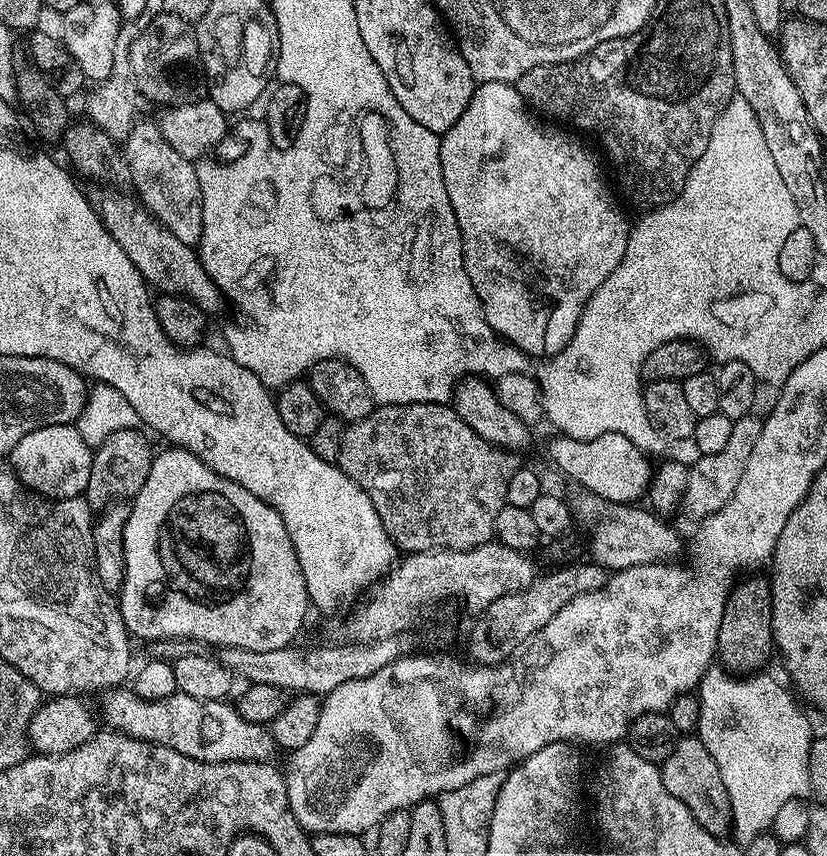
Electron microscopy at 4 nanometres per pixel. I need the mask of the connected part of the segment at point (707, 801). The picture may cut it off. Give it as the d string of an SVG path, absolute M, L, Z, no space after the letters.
M684 734L675 741L669 756L659 765L662 786L678 798L694 814L698 826L702 826L710 834L721 838L729 835L732 827L732 807L726 794L726 786L722 786L722 778L718 774L718 766L714 766L714 758L710 758L710 750L695 735Z

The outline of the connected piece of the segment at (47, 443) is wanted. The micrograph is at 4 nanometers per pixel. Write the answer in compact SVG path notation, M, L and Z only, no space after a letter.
M75 423L55 424L30 430L30 434L21 438L18 446L8 452L6 460L12 463L12 475L20 479L31 492L38 492L50 500L65 500L75 496L83 497L87 493L93 451Z

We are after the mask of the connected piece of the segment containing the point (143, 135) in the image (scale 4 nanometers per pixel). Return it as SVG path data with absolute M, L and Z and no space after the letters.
M152 118L151 120L137 119L128 139L123 141L122 151L130 170L131 187L136 187L135 195L144 207L155 216L157 222L166 226L166 230L170 230L170 234L174 234L174 238L178 238L178 242L199 245L202 234L202 190L198 186L196 164L182 157L173 146L170 146L170 142L162 136L157 121Z

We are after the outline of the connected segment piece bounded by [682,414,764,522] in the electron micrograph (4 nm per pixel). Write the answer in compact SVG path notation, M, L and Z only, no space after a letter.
M749 414L740 420L732 421L730 439L726 446L718 450L718 454L697 455L696 461L691 461L689 467L689 482L686 483L685 496L682 503L682 512L693 516L696 522L705 520L710 514L722 510L726 502L730 502L730 494L738 487L742 478L742 470L746 470L746 461L754 450L754 445L762 434L763 419L756 414Z

